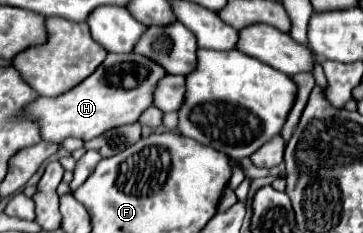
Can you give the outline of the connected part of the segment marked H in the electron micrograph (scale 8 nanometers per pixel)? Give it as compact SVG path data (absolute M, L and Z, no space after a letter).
M109 53L97 71L75 89L59 97L39 97L27 109L33 119L39 119L43 139L61 143L65 137L79 137L89 141L107 129L137 123L141 113L153 107L153 91L165 75L167 71L153 59L145 59L145 55Z

